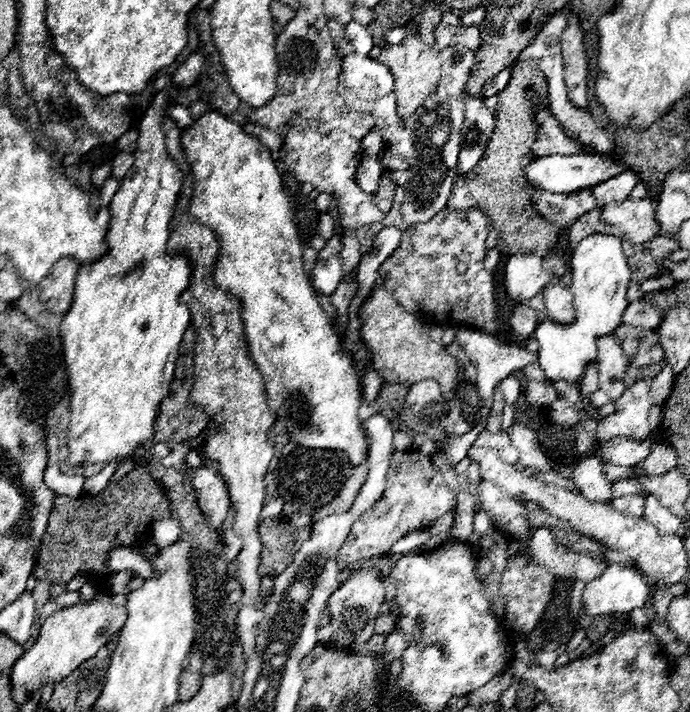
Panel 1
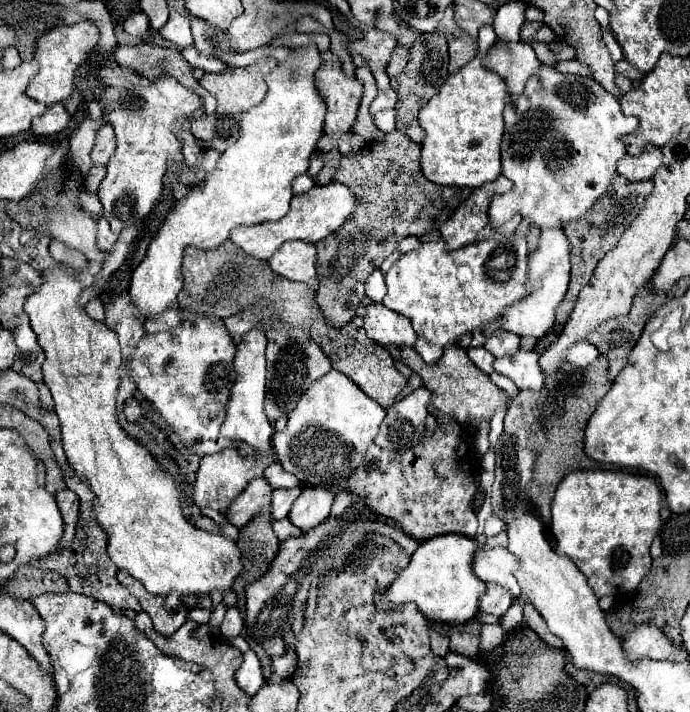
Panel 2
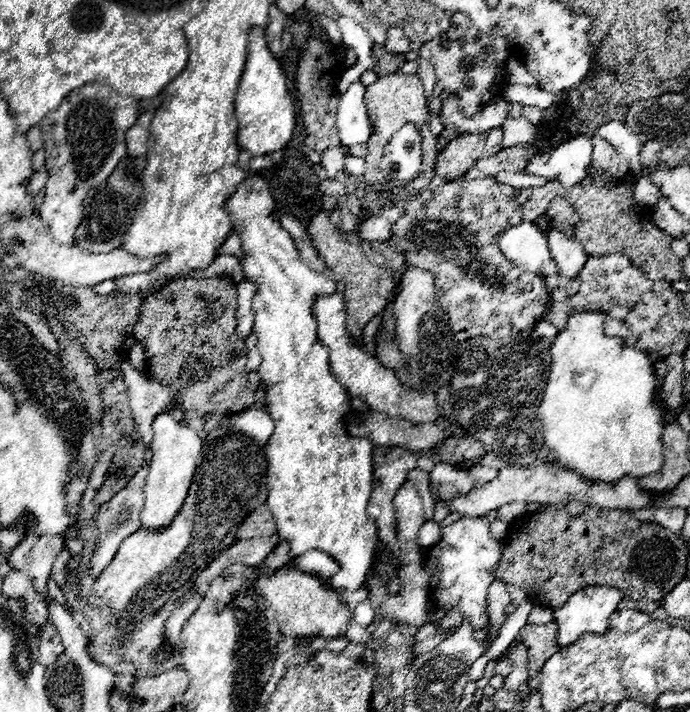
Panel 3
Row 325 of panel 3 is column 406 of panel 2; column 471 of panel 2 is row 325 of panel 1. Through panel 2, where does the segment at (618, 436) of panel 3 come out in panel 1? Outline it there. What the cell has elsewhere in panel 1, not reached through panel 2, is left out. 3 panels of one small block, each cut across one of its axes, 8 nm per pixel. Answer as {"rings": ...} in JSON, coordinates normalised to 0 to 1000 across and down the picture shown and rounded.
{"rings":[[[858,329],[835,346],[835,360],[826,365],[832,410],[832,435],[835,449],[829,455],[806,455],[797,447],[788,447],[774,463],[774,475],[783,483],[780,511],[791,525],[794,537],[817,534],[823,539],[843,539],[846,517],[867,506],[864,478],[870,472],[884,472],[901,455],[901,441],[910,430],[907,410],[913,399],[913,376],[901,354],[901,337],[878,329]]]}

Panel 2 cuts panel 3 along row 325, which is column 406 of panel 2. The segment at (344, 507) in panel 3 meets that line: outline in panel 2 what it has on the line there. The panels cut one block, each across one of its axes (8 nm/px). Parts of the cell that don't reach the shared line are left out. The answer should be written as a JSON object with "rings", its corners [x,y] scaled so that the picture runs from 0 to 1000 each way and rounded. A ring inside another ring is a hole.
{"rings":[[[719,329],[664,351],[646,351],[641,337],[617,340],[568,371],[557,388],[562,413],[554,427],[594,447],[606,469],[600,492],[614,508],[629,511],[646,483],[664,480],[670,469],[719,449],[733,430],[762,413],[762,365],[762,337],[748,329]],[[672,376],[678,376],[678,382],[672,382]]]}

